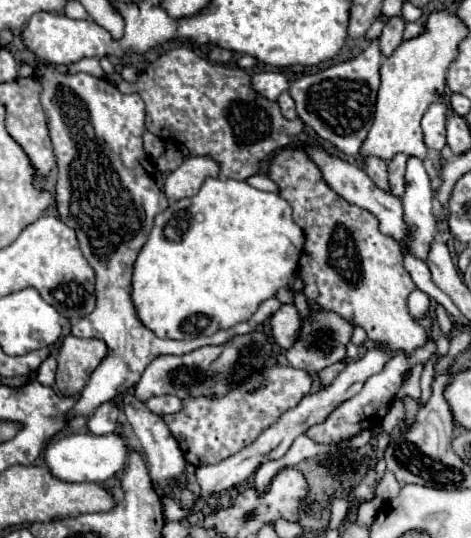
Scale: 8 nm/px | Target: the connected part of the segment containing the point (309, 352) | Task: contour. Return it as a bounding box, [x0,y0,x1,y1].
[286,305,352,373]

